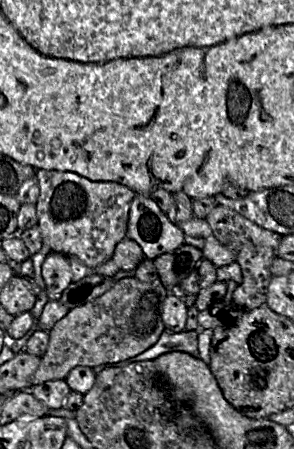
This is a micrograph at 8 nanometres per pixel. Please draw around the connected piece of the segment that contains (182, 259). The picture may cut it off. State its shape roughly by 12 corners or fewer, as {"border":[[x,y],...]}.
{"border":[[183,244],[153,260],[168,291],[178,286],[203,259]]}

